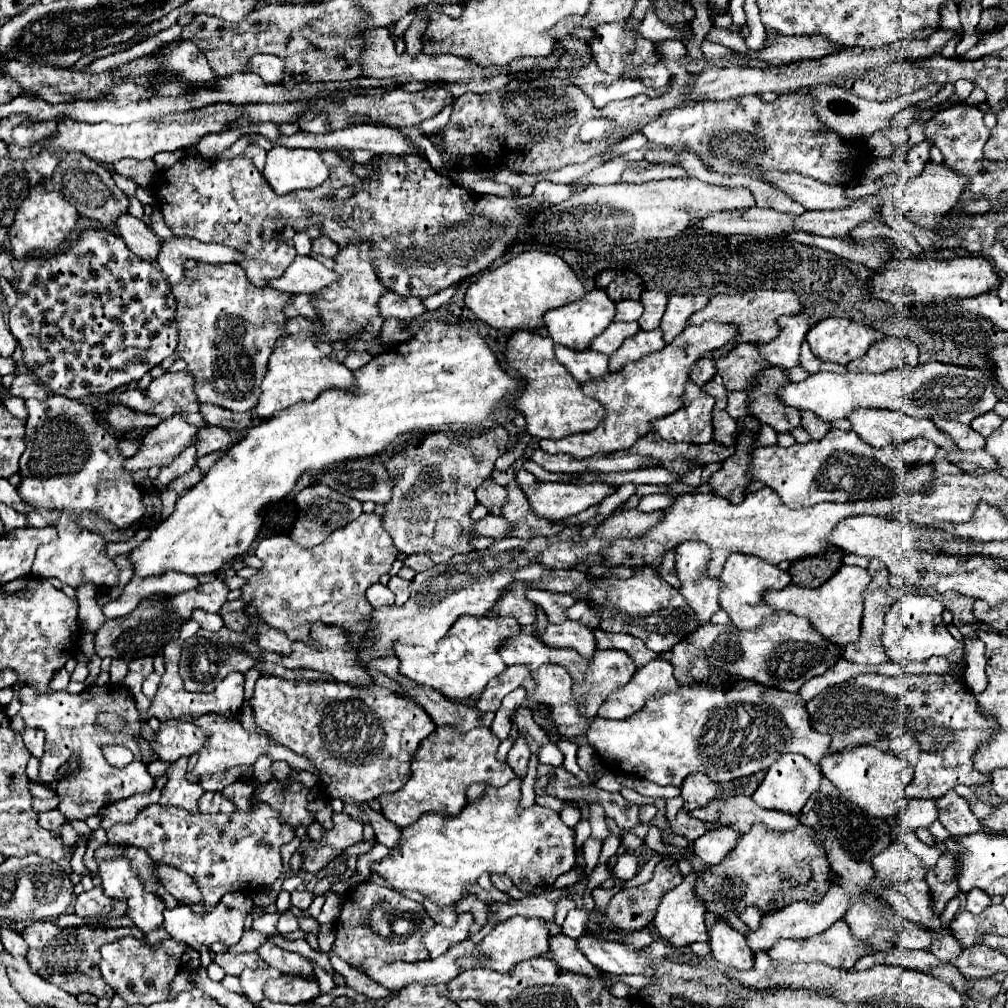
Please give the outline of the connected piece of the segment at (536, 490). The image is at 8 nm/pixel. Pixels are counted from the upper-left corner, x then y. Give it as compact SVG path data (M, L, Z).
M519 470L517 472L515 482L521 488L521 492L525 494L525 498L529 500L529 506L533 508L533 512L539 518L547 518L549 522L555 522L555 524L561 522L561 520L567 520L567 518L583 512L583 510L587 510L593 504L599 504L605 496L609 496L611 492L615 492L615 490L611 490L611 486L603 486L599 482L581 484L581 486L563 484L563 482L539 482L533 474L529 474L525 470Z

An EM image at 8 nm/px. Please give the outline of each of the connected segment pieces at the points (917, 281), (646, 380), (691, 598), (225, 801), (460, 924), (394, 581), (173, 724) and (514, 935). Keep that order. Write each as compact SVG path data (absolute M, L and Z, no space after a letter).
M957 256L949 260L899 260L893 258L885 272L873 276L871 292L889 304L909 304L909 302L935 302L945 298L973 298L981 294L997 292L1001 286L1001 276L995 272L993 264L981 256Z
M707 320L701 326L687 326L675 342L667 344L663 350L641 358L639 362L627 364L619 372L611 372L607 378L601 378L601 382L589 382L583 384L583 390L603 402L607 408L605 420L593 430L583 434L571 434L561 440L541 440L539 448L547 454L571 454L575 458L589 458L593 454L611 454L619 450L629 450L639 438L653 432L651 422L673 414L683 406L685 398L685 384L689 380L689 372L695 366L699 358L709 354L715 348L725 346L739 334L739 328L735 324L723 324L715 320Z
M683 542L675 550L677 554L677 578L681 580L681 594L687 598L689 606L695 610L699 624L707 622L713 612L719 610L719 592L721 592L721 580L707 576L709 562L711 562L711 550L705 542Z
M205 792L203 798L199 798L199 810L207 814L213 814L213 812L231 814L231 810L235 810L235 804L221 792Z
M463 912L463 914L459 914L457 924L451 926L451 928L447 928L447 926L443 926L443 924L435 924L435 926L423 936L423 944L427 946L431 958L437 958L437 956L445 954L451 944L465 940L465 938L469 936L469 928L471 928L473 922L475 922L473 916L467 914L467 912Z
M391 576L391 580L389 580L387 586L389 586L389 588L393 590L393 594L395 594L395 604L403 606L403 604L409 600L409 582L407 582L407 580L403 580L403 578L399 578L399 576Z
M171 718L161 722L153 748L163 762L175 762L179 756L191 756L207 744L209 736L191 718Z
M515 916L509 918L507 922L497 924L477 946L491 956L489 962L485 962L485 968L491 970L499 970L499 972L511 972L511 966L515 966L521 960L529 960L535 958L543 952L549 950L549 930L545 928L545 920L543 918L525 918L525 916Z

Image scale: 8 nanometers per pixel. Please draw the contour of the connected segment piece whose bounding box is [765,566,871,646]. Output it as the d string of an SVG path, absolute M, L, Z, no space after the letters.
M841 566L839 572L819 588L801 588L789 584L783 590L769 590L765 594L765 602L773 610L787 610L791 614L809 618L815 630L819 630L827 640L845 646L859 638L859 626L863 616L863 592L869 586L869 582L871 582L871 574L865 568Z

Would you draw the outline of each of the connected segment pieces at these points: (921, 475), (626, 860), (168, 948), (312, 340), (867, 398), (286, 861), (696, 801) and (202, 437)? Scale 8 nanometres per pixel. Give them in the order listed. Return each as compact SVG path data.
M832 427L819 442L793 444L789 448L755 448L749 474L753 480L761 480L765 486L773 488L787 506L805 508L819 502L889 498L907 490L923 490L923 486L929 486L931 482L931 464L923 464L917 472L909 472L901 464L897 446L873 450L854 431L841 431Z
M625 852L623 856L617 858L617 864L613 868L613 876L617 880L631 880L637 874L637 856L633 852Z
M125 936L101 948L101 974L105 982L127 1002L143 1002L145 1006L167 1000L171 992L171 982L181 968L181 956L189 946L185 942L175 940L161 940L157 944L147 944L145 940Z
M303 316L289 318L285 332L271 354L269 370L263 380L263 394L259 398L259 406L255 408L255 412L259 418L267 420L267 418L273 418L277 410L289 408L303 400L313 400L325 390L355 392L357 380L345 364L331 360L325 352L317 348L317 326L311 320Z
M929 360L913 368L903 366L903 368L887 370L883 374L817 372L803 382L783 386L779 396L783 404L799 410L811 410L823 422L829 422L829 424L833 424L835 420L847 418L851 410L857 410L857 408L899 410L913 418L925 418L925 420L943 418L943 420L957 420L961 424L971 424L971 420L991 412L999 402L995 394L995 384L997 380L991 372Z
M295 837L289 844L282 846L281 856L283 858L283 868L282 868L283 875L290 873L290 859L295 850L300 846L300 844L301 844L301 839Z
M693 774L681 786L681 798L685 800L685 812L693 812L695 808L705 808L709 800L713 800L719 792L719 784L713 782L705 774Z
M209 424L207 430L203 428L203 434L199 434L199 442L195 446L197 446L197 456L205 456L217 450L229 450L233 446L233 434L221 426Z

